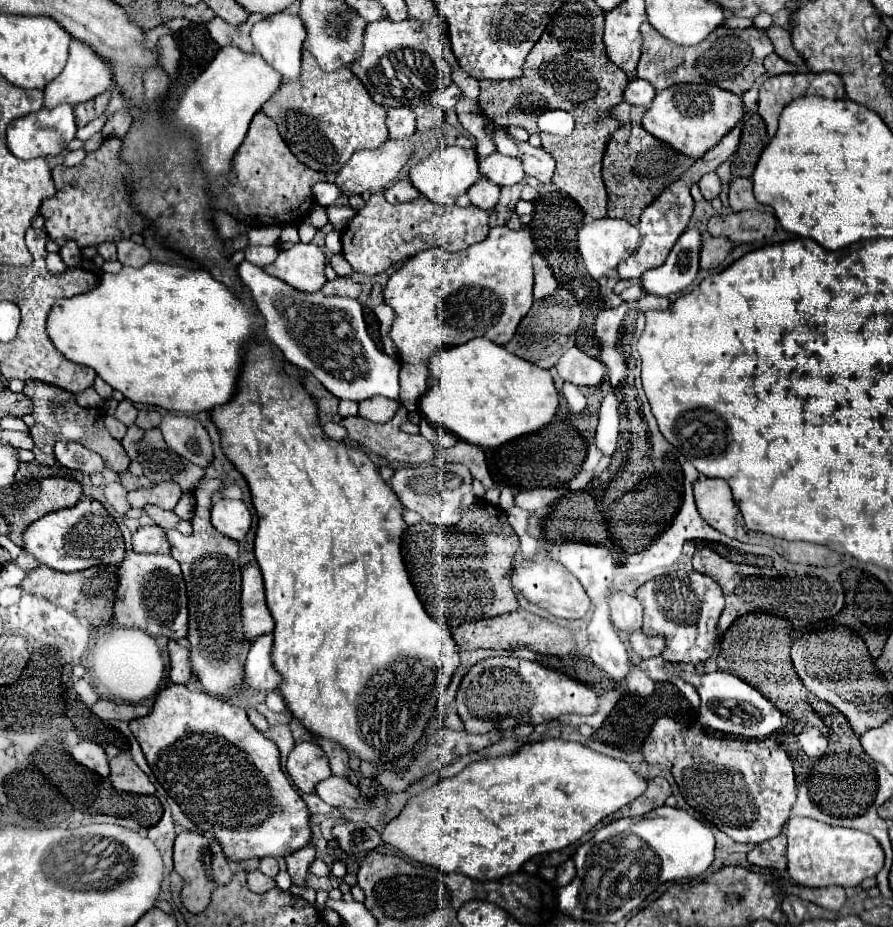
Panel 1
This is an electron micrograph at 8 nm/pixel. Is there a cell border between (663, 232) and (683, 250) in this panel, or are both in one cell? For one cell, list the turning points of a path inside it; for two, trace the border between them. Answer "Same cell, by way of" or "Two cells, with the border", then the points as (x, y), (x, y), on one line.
Two cells, with the border (639, 280), (648, 269), (655, 269), (666, 262), (670, 251), (678, 242), (680, 235), (692, 225)

